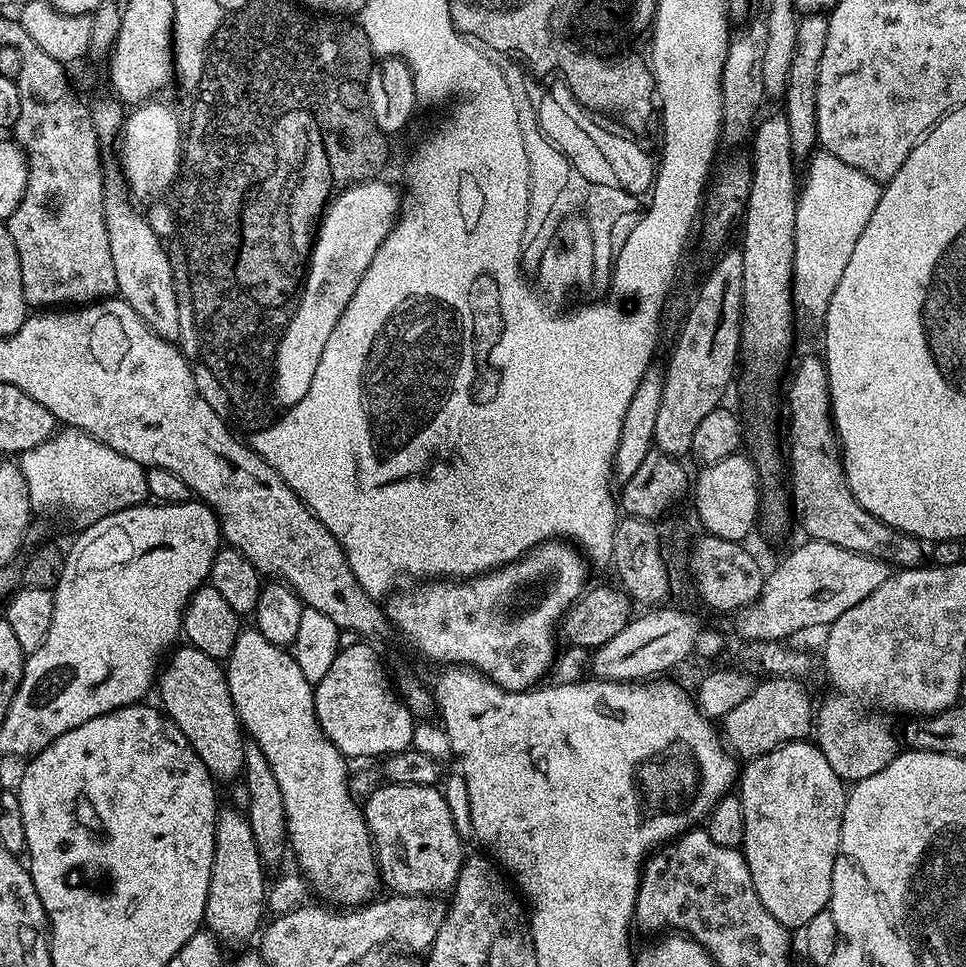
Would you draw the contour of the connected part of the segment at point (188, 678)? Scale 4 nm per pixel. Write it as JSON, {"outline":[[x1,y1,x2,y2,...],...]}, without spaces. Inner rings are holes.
{"outline":[[194,647,179,648,163,661,159,669,159,703,168,719,176,723,178,730,182,730,194,754,198,754,202,766,206,766,206,770,212,775,213,781,232,780,235,776,237,779,244,770,246,733,240,727,236,708,230,698,225,665]]}

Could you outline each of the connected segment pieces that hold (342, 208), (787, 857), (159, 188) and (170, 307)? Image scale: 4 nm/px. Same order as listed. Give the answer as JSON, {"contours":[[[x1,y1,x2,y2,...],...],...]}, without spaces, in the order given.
{"contours":[[[373,178,345,188,329,203,320,221,296,312,292,321,284,327,280,345,276,347,270,392,274,400,283,406,296,404,310,390,314,370,318,370,318,362,322,362,322,350,326,350,326,342,330,342,330,334,334,334,338,318,342,318,346,306,350,306,350,298,354,298,358,282,362,282,370,262,374,262,374,254,378,254,382,242,392,233,401,215,402,196,382,181]],[[802,739,747,761,738,776,738,795,746,818,742,851,754,890,758,890,762,906,774,914,781,926,789,930,803,929,814,914,829,907,832,898,834,862,840,845,844,807,848,801,845,781,830,770,830,762,826,762,822,750,815,743]],[[153,98,133,108,136,109,133,112,131,109,124,117,122,135,118,140,120,164,128,179,127,191,137,201,151,202,159,197,167,197,168,187,177,183,182,159,182,124,180,128,175,110,163,104,160,98]],[[112,182,104,186,104,217,110,238,110,258,114,262,116,292,154,334,171,342,179,341,180,300,176,297,176,276,164,250,165,243,148,224,145,213,136,209,137,205,129,199,125,189,121,185,120,188]]]}

